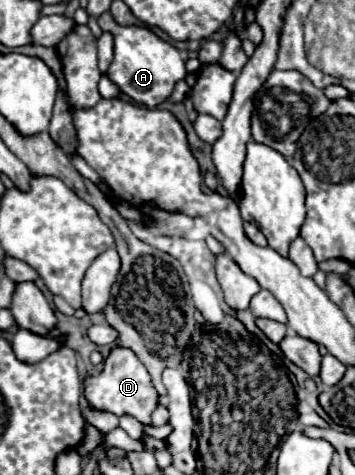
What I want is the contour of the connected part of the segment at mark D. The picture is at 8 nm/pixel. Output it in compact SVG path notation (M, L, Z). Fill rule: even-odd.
M113 347L105 357L103 371L99 375L87 375L83 379L83 387L85 387L85 399L91 409L109 411L117 417L133 415L143 425L151 425L151 413L159 405L159 395L153 389L153 381L145 365L137 359L137 355L131 349L125 347Z

